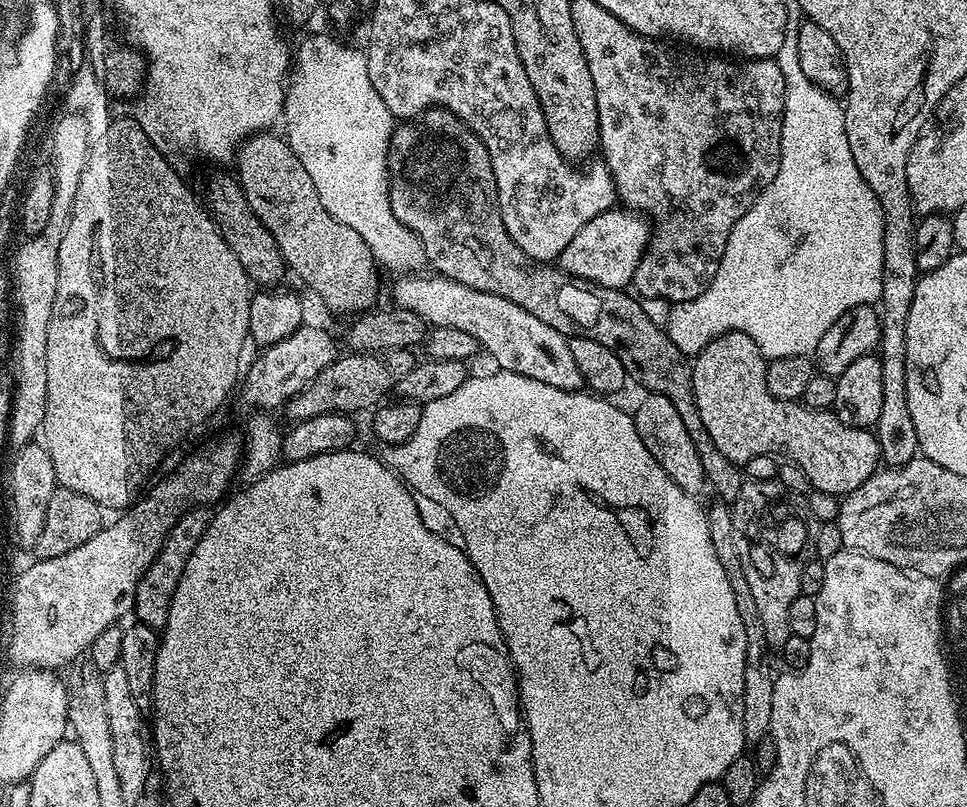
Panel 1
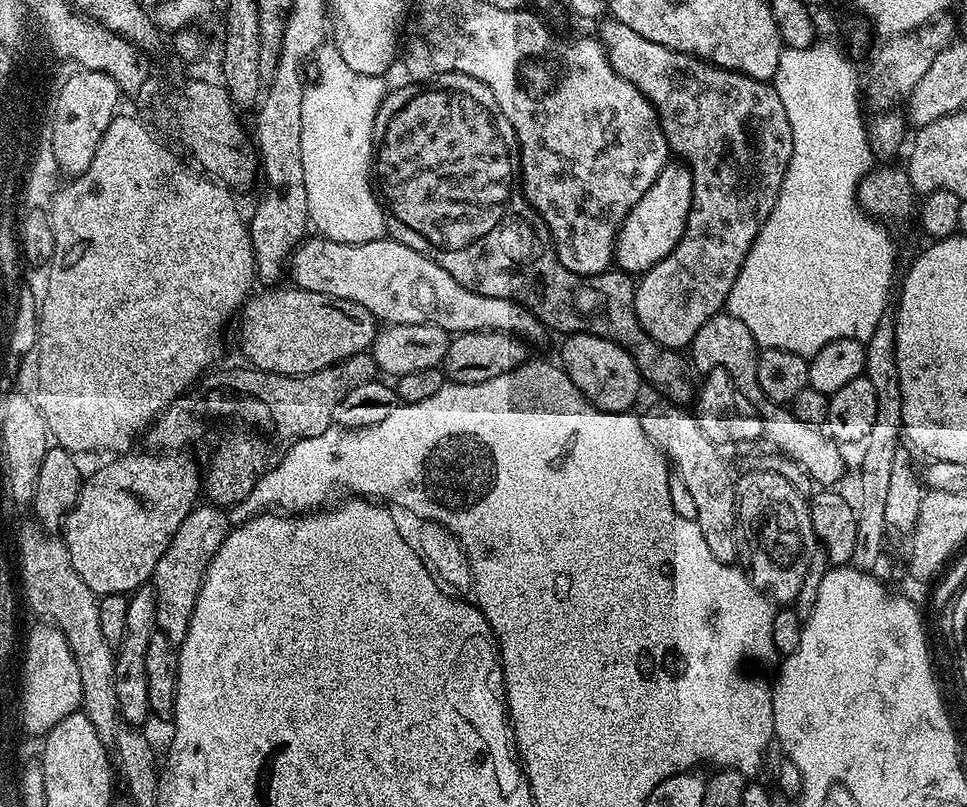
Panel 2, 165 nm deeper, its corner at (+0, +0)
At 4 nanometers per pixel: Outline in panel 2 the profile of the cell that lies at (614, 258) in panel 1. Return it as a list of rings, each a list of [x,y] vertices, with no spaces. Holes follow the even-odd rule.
[[[683,162],[665,164],[658,178],[654,178],[650,190],[646,190],[646,194],[638,198],[627,218],[620,223],[614,245],[615,267],[620,267],[624,272],[643,274],[662,262],[662,258],[669,256],[680,245],[691,205],[692,172],[688,165]]]

